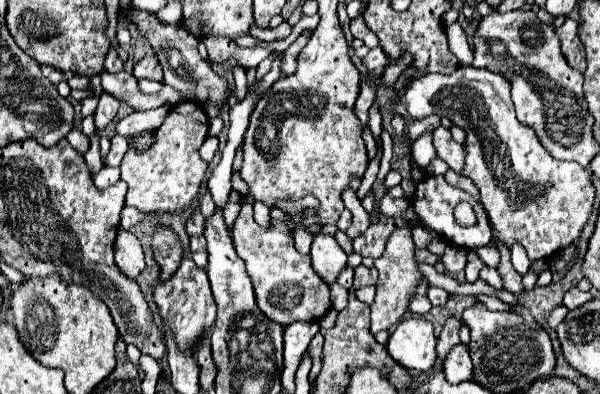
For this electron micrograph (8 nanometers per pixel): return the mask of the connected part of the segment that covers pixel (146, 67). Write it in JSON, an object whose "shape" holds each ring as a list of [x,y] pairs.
{"shape":[[[146,54],[144,58],[140,58],[136,64],[134,64],[134,72],[136,80],[142,80],[142,78],[148,78],[148,80],[162,80],[162,66],[158,64],[158,58],[154,54]]]}

